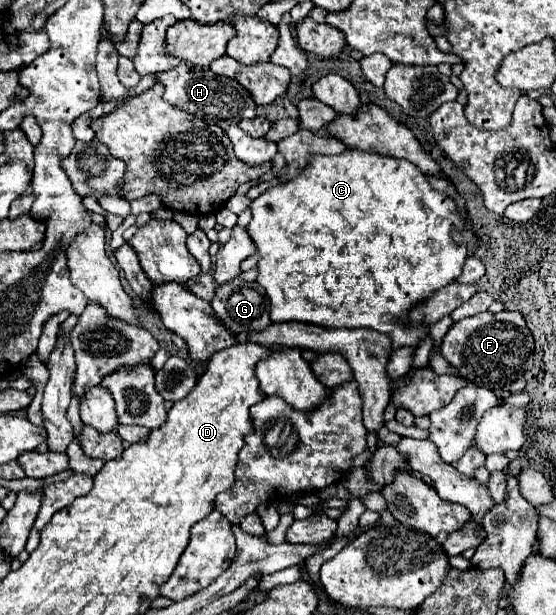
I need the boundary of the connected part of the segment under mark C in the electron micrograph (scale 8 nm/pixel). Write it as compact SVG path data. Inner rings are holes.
M346 149L340 155L312 155L308 165L298 173L298 177L264 191L260 197L256 197L250 203L250 211L252 211L252 221L248 223L246 231L258 249L258 257L260 257L258 259L258 283L264 287L264 291L270 299L270 319L274 323L306 321L306 323L330 325L330 327L370 327L370 329L376 329L380 333L392 335L394 349L398 349L402 345L416 347L420 343L420 339L428 331L424 331L424 329L420 329L420 331L418 329L402 329L402 323L406 321L408 309L414 303L430 297L430 293L434 293L436 289L452 283L454 277L458 277L458 273L462 271L464 259L468 257L466 249L462 249L460 245L456 247L452 237L450 237L450 229L458 223L458 213L454 213L454 201L450 201L450 197L446 197L442 193L438 195L430 187L430 183L426 181L424 173L416 165L412 165L410 161L386 157L386 155L378 155L378 153Z

